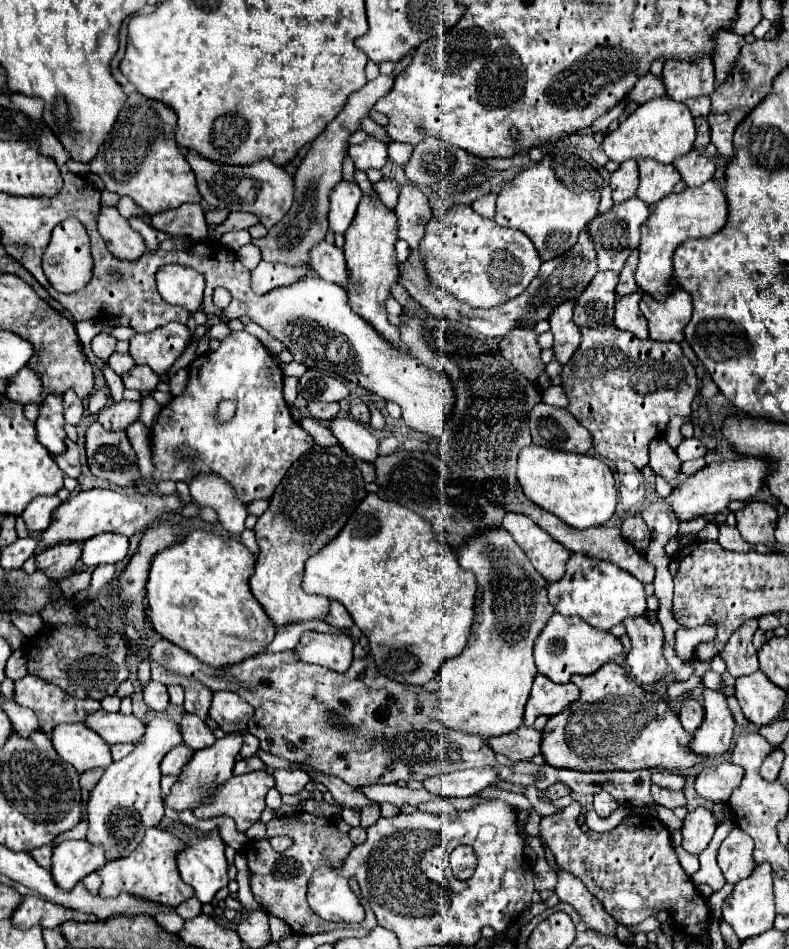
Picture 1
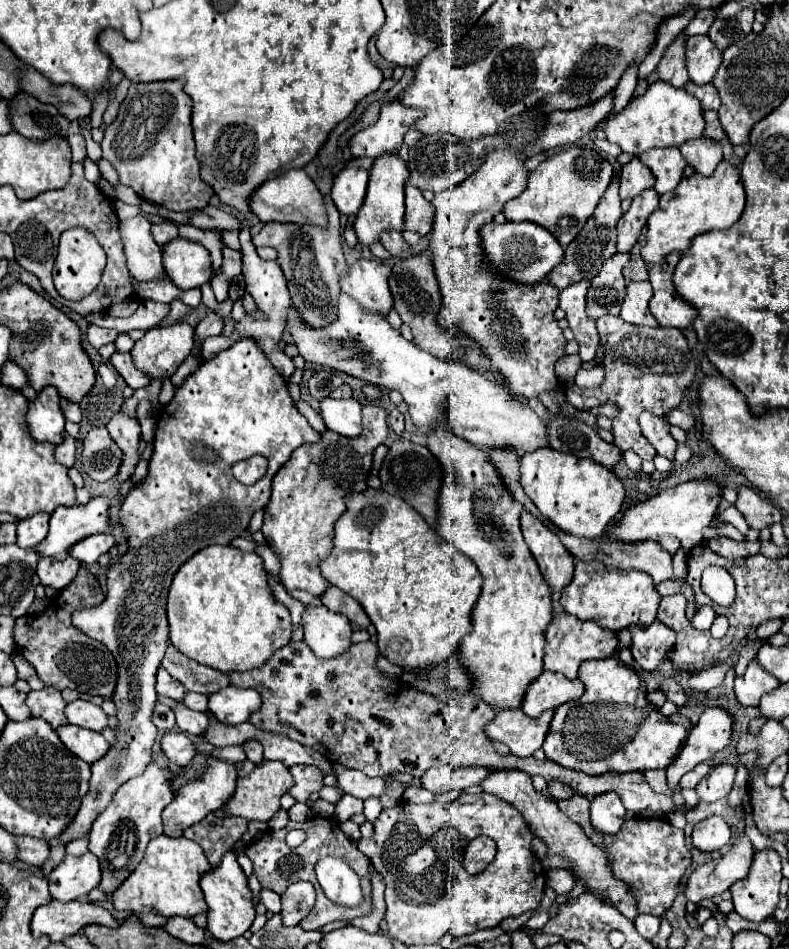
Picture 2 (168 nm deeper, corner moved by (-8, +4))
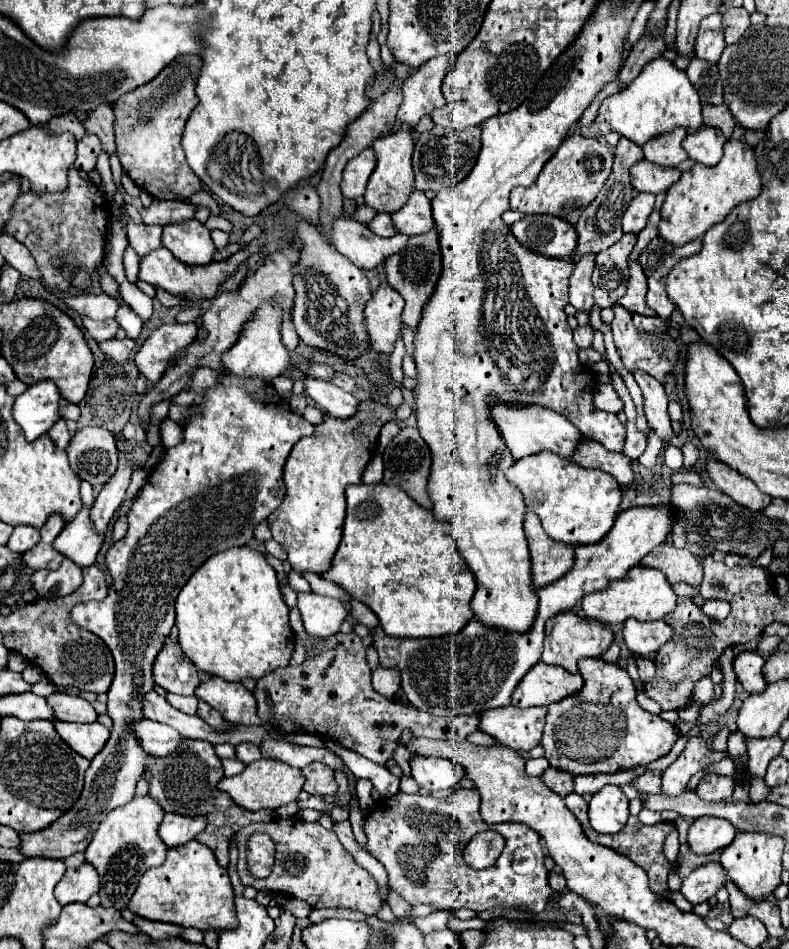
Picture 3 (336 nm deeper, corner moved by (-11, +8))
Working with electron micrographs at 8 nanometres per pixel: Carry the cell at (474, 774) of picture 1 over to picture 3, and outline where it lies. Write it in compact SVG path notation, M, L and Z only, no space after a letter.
M414 758L412 760L412 778L426 790L452 790L466 776L460 764L454 764L446 758Z

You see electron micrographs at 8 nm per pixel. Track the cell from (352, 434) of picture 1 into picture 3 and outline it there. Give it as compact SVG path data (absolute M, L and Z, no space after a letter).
M306 378L306 394L332 418L348 420L356 416L360 400L356 400L352 394L344 392L342 388L334 386L332 382L312 380Z

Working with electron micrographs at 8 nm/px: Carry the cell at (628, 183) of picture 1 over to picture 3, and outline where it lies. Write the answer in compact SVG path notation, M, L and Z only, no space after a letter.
M640 160L630 168L630 178L632 178L632 186L638 192L658 194L658 192L668 190L680 178L680 170L662 168L648 160Z

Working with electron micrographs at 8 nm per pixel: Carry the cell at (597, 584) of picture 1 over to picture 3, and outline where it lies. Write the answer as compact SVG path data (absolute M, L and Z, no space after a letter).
M634 566L626 572L624 578L610 582L604 590L586 594L582 598L582 612L590 620L598 620L602 624L622 624L628 618L636 618L642 622L662 620L676 606L676 594L668 584L666 576L654 568Z

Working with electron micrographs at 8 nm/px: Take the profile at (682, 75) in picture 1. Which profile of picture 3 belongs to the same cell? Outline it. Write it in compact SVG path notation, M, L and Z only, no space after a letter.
M712 14L700 24L700 32L696 38L696 58L718 64L724 50L724 34L722 34L722 14Z

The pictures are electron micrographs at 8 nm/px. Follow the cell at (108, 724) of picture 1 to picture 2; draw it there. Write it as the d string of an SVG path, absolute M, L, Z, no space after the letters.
M87 700L69 702L65 708L65 716L69 724L95 732L101 732L107 726L107 714L101 710L101 706L95 706Z

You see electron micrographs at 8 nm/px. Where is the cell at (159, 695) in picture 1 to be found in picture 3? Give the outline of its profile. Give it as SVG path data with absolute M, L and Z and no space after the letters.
M172 638L166 640L162 652L154 662L154 680L168 692L184 696L194 696L194 690L200 684L196 666L184 656L178 642Z

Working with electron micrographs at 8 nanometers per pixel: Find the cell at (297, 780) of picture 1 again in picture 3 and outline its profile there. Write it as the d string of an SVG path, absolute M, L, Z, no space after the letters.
M312 762L308 766L302 768L302 774L306 778L304 782L304 790L308 794L320 794L320 796L326 796L326 794L334 794L338 790L336 782L334 782L334 770L326 768L324 764L320 762Z

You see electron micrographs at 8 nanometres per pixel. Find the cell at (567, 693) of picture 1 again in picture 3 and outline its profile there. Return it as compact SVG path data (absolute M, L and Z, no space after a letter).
M538 662L518 684L512 696L512 704L518 708L548 706L560 702L566 696L576 694L584 686L580 674L570 674L560 666L548 666Z

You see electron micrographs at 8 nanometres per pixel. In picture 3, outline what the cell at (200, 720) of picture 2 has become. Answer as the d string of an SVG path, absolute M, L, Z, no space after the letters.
M166 694L166 700L180 712L184 714L196 714L196 704L198 698L196 696L178 696L178 694Z

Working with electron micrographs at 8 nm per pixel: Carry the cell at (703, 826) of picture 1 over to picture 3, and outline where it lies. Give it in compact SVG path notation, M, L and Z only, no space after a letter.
M698 818L688 830L688 844L694 854L712 854L732 844L736 828L724 818Z

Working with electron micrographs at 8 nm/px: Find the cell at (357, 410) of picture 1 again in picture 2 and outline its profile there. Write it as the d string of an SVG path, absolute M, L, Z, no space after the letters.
M367 404L363 408L363 436L351 440L325 430L317 444L303 444L275 474L275 492L271 494L271 502L265 508L261 532L265 534L269 548L283 564L281 580L287 590L299 588L311 592L313 596L321 596L331 586L321 576L319 562L321 558L327 558L333 548L333 526L345 512L343 498L349 492L367 490L373 450L385 442L387 434L389 428L385 408Z

